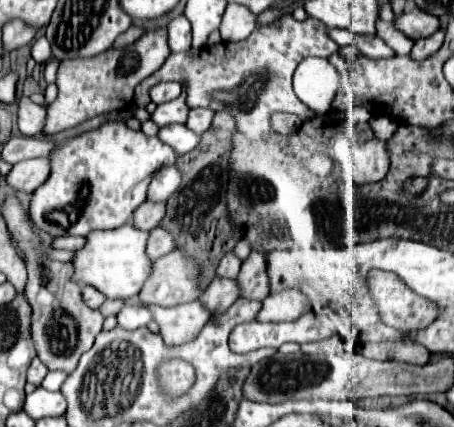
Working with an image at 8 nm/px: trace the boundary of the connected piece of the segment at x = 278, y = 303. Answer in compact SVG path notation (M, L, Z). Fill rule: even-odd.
M286 289L264 299L264 307L258 313L258 321L296 321L300 315L308 311L308 299L298 289Z

